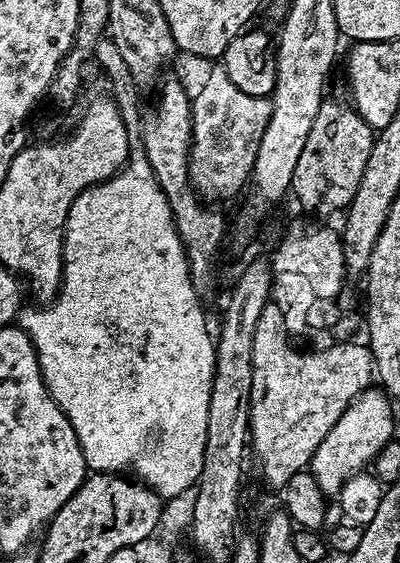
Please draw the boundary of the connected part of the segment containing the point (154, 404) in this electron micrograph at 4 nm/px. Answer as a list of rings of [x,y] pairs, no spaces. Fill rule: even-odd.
[[[104,37],[97,41],[95,46],[95,54],[93,56],[94,62],[99,62],[103,66],[103,71],[107,74],[107,79],[111,82],[113,92],[113,98],[115,104],[119,107],[121,113],[121,119],[125,121],[125,133],[129,137],[129,145],[126,150],[131,154],[127,159],[127,164],[123,168],[116,170],[114,174],[103,180],[102,183],[95,183],[91,187],[86,187],[83,192],[76,197],[71,203],[71,208],[67,214],[67,220],[63,226],[63,282],[59,288],[59,294],[56,298],[52,299],[50,303],[46,305],[34,305],[35,307],[24,306],[20,310],[17,316],[17,326],[20,327],[28,337],[31,338],[31,344],[35,347],[35,352],[39,358],[39,368],[43,374],[43,380],[47,386],[47,391],[53,397],[53,401],[57,401],[57,405],[65,413],[65,417],[69,417],[69,425],[73,425],[73,433],[77,433],[77,441],[81,445],[81,453],[85,457],[88,468],[95,473],[123,473],[128,469],[126,467],[132,467],[136,471],[134,474],[138,476],[142,482],[146,483],[156,495],[162,497],[164,500],[168,500],[174,497],[175,494],[181,493],[182,490],[189,489],[190,487],[196,486],[199,482],[199,474],[201,473],[201,465],[203,464],[203,458],[205,457],[205,424],[209,421],[209,393],[211,392],[211,386],[213,385],[213,377],[215,376],[215,344],[216,340],[207,332],[207,319],[203,316],[203,311],[199,308],[199,295],[200,292],[197,290],[194,283],[191,282],[191,270],[187,264],[187,254],[183,248],[183,242],[179,240],[179,234],[175,228],[175,222],[173,221],[173,213],[169,209],[169,201],[165,197],[165,193],[161,189],[161,185],[157,181],[157,177],[153,173],[153,165],[149,165],[149,157],[145,157],[145,141],[143,140],[143,115],[141,110],[139,111],[139,101],[135,97],[135,90],[137,90],[137,84],[135,78],[129,73],[129,65],[125,65],[125,57],[121,57],[121,53],[117,49],[115,42],[109,37]]]

